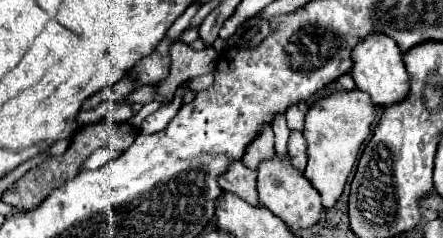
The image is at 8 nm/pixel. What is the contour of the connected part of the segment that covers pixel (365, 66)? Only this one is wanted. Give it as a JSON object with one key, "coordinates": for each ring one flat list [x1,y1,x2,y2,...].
{"coordinates":[[371,33,363,41,359,41,351,53,351,59,353,59,351,77,355,79,357,89,371,95,373,103,393,105,405,99,405,95,409,93,409,77,401,59,401,49,395,45,391,37,385,37,385,33]]}

